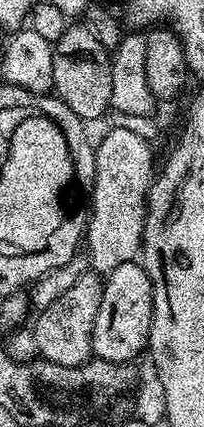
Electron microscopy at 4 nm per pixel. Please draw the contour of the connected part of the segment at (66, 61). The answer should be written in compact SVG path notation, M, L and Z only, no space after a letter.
M85 24L67 25L64 36L60 36L60 40L53 43L53 93L83 120L100 117L105 110L111 109L111 61L112 58L107 47L102 46L100 40L96 40L96 36L91 32L89 26Z

